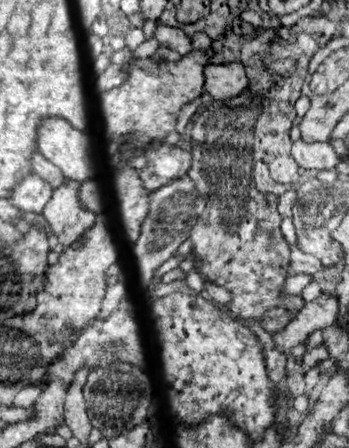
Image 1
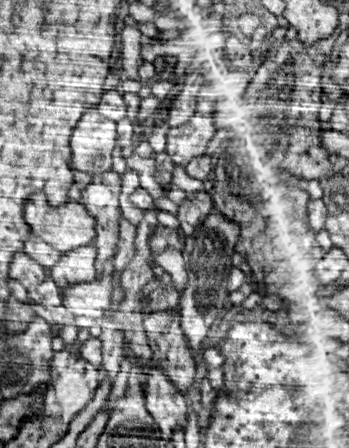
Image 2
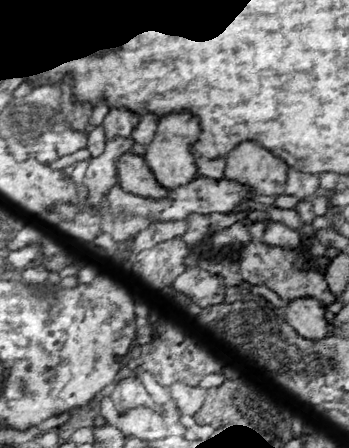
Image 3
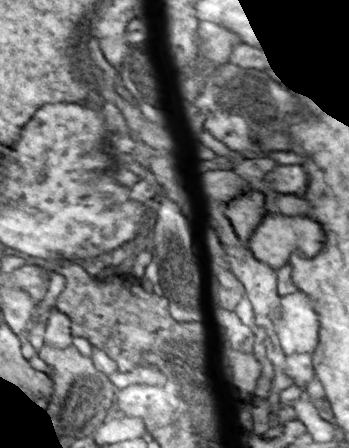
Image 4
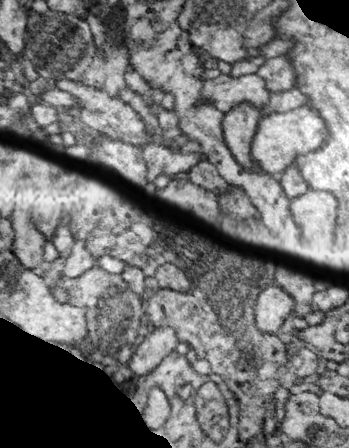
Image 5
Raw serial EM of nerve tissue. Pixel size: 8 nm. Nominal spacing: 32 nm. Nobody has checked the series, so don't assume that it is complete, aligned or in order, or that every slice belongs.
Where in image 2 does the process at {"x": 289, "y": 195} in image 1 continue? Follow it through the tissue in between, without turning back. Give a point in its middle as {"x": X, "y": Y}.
{"x": 317, "y": 210}

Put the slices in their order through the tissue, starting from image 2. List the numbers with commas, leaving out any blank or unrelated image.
2, 4, 3, 5, 1

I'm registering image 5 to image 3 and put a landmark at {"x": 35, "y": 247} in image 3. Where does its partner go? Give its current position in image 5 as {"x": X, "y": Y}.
{"x": 64, "y": 99}

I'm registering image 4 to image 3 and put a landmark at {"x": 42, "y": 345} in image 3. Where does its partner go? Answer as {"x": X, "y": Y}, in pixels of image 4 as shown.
{"x": 42, "y": 182}

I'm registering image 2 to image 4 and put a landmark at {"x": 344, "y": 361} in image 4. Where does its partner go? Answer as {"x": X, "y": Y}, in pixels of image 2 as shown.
{"x": 74, "y": 85}

